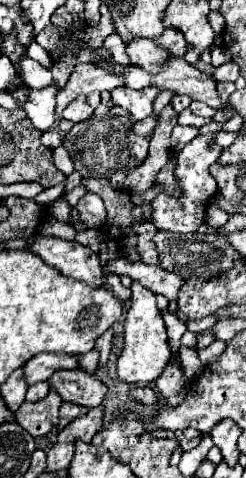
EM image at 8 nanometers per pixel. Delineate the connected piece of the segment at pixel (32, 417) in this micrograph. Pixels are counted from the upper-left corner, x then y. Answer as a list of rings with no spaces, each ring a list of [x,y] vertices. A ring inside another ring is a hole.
[[[50,391],[44,399],[36,403],[24,403],[16,411],[16,421],[32,435],[32,437],[42,437],[48,435],[48,431],[58,425],[58,409],[60,409],[62,399],[58,393]]]

